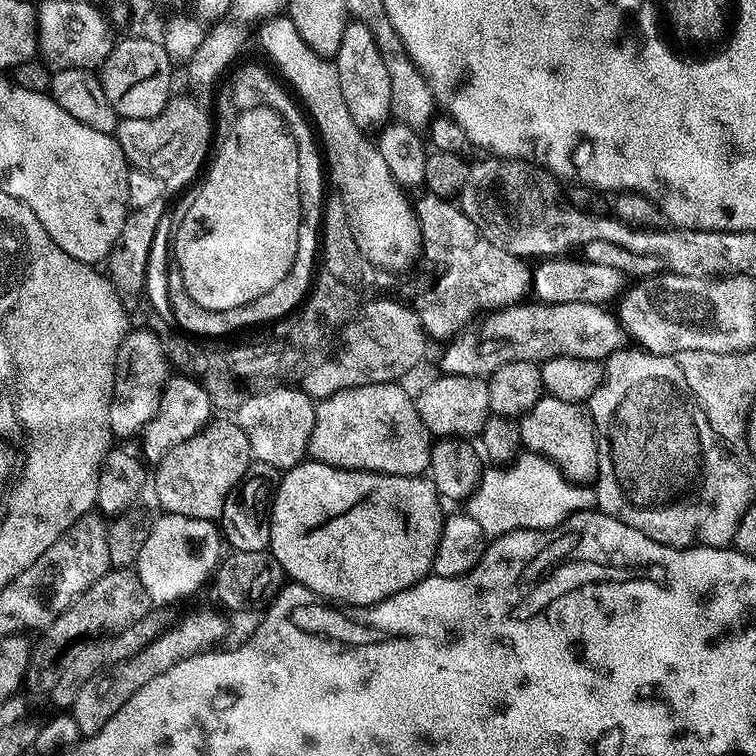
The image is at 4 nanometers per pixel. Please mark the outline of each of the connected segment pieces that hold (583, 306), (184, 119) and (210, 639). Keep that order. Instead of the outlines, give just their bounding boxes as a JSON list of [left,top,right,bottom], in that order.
[[440,302,626,378],[114,95,212,182],[70,608,228,737]]

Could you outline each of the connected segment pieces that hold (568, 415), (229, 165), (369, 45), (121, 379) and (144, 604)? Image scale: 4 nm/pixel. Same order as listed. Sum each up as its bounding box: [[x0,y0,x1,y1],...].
[[518,394,598,485],[174,108,300,312],[334,19,392,130],[108,330,170,437],[27,570,153,693]]

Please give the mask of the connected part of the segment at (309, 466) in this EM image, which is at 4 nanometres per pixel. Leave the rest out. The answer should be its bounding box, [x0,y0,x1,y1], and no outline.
[268,459,446,606]

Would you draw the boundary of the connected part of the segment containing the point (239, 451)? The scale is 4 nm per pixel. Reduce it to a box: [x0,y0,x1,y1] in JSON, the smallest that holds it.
[155,419,253,521]

